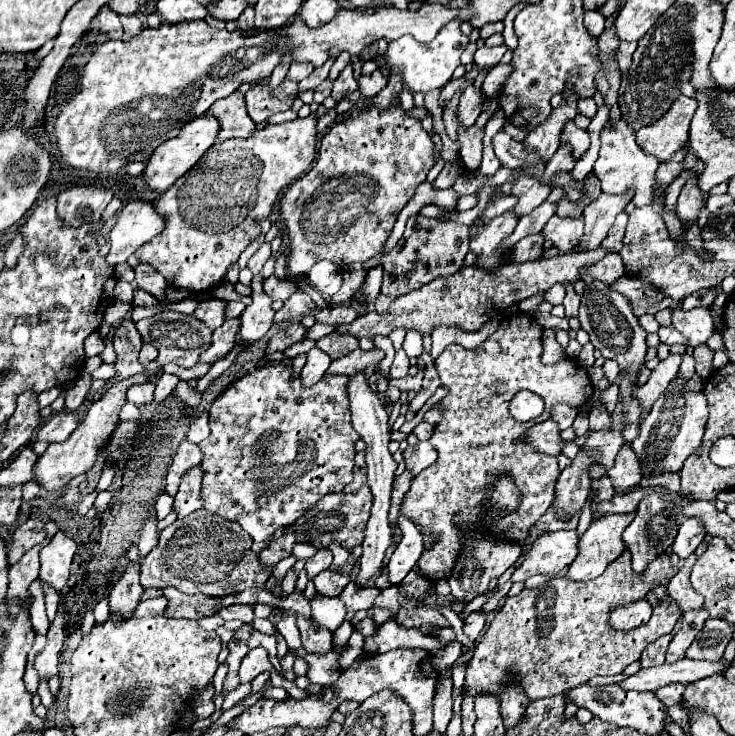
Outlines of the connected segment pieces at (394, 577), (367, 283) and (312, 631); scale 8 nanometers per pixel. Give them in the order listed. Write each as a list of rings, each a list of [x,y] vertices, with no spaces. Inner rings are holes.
[[[402,513],[398,517],[398,525],[402,529],[402,539],[400,539],[394,555],[388,561],[388,579],[394,585],[402,583],[402,579],[412,571],[412,567],[416,565],[416,561],[418,561],[418,557],[420,557],[420,553],[424,549],[422,533]]]
[[[372,267],[368,273],[366,273],[366,279],[364,279],[364,297],[366,297],[366,303],[372,303],[376,301],[378,293],[380,293],[380,285],[382,285],[382,267]]]
[[[298,615],[298,629],[302,637],[302,647],[306,649],[306,653],[326,655],[332,651],[332,635],[326,627],[320,627],[318,623]]]

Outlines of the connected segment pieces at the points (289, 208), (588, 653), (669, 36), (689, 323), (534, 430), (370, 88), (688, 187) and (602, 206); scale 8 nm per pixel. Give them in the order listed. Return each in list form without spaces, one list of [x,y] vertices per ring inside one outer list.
[[[402,107],[380,113],[378,109],[366,109],[356,117],[336,123],[320,141],[320,151],[312,163],[312,169],[296,179],[280,201],[280,215],[288,231],[288,255],[286,267],[292,277],[306,275],[316,261],[328,259],[338,267],[352,263],[364,263],[378,255],[392,233],[398,213],[412,199],[416,185],[422,183],[434,165],[434,143],[424,131],[422,123],[408,115]]]
[[[624,551],[596,579],[568,581],[564,577],[554,577],[536,589],[524,589],[518,595],[508,597],[466,665],[462,699],[478,695],[498,697],[510,683],[518,683],[524,695],[534,701],[584,685],[596,675],[622,673],[624,667],[640,659],[640,653],[648,643],[674,629],[680,619],[680,609],[674,601],[662,601],[654,607],[654,615],[646,625],[622,633],[608,625],[610,607],[644,599],[654,585],[668,585],[676,573],[678,569],[670,565],[670,557],[660,555],[646,567],[646,575],[638,579],[630,569],[630,551]]]
[[[674,3],[638,41],[638,49],[634,51],[634,63],[622,75],[620,83],[620,109],[622,119],[638,131],[640,127],[656,123],[680,97],[680,83],[692,79],[692,63],[694,51],[688,29],[688,7]]]
[[[676,307],[672,315],[672,325],[688,339],[692,347],[706,343],[714,333],[712,315],[704,307],[692,309],[692,311],[682,311],[680,307]]]
[[[548,419],[544,423],[538,423],[538,425],[532,425],[530,431],[526,431],[522,435],[522,439],[526,441],[526,445],[530,445],[536,451],[546,453],[546,455],[556,457],[562,451],[562,447],[560,447],[560,441],[562,441],[560,439],[560,429],[552,419]]]
[[[376,69],[372,75],[362,77],[362,79],[358,81],[358,87],[360,87],[360,91],[362,91],[364,97],[372,99],[376,93],[380,93],[380,91],[386,87],[386,77]]]
[[[694,177],[684,185],[680,197],[678,197],[678,205],[676,205],[676,211],[678,211],[678,217],[688,223],[688,225],[694,225],[700,211],[704,207],[704,201],[702,201],[702,193],[698,191],[698,187],[694,187]]]
[[[630,191],[624,195],[600,195],[596,201],[586,205],[584,215],[582,215],[582,219],[586,223],[584,237],[574,251],[598,249],[602,239],[608,235],[616,215],[620,211],[624,211],[626,199],[630,199]]]

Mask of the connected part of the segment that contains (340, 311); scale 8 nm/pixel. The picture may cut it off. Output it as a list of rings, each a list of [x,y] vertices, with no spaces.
[[[334,305],[330,309],[318,311],[316,315],[316,323],[326,323],[326,325],[340,325],[340,323],[352,323],[358,313],[354,307],[350,305]]]

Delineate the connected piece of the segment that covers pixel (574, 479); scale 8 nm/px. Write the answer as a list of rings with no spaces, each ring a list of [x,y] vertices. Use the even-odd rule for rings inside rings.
[[[578,453],[576,455],[576,459],[572,461],[572,465],[568,465],[562,473],[560,473],[560,477],[558,477],[558,481],[556,481],[556,497],[554,497],[554,503],[552,503],[552,509],[556,511],[556,517],[560,519],[560,521],[566,521],[566,519],[572,519],[574,515],[580,515],[582,513],[582,507],[584,507],[584,503],[586,503],[586,495],[588,495],[588,491],[590,491],[590,475],[588,475],[588,465],[592,465],[592,463],[596,463],[596,461],[592,461],[588,455],[584,455],[584,453]]]

